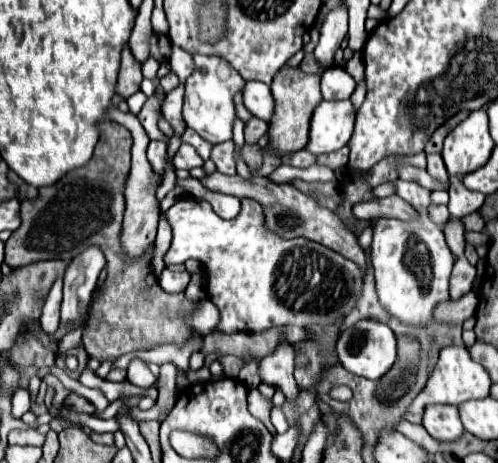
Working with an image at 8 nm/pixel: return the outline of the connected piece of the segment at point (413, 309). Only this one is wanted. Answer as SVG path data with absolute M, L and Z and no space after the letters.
M400 178L394 180L394 186L396 194L420 212L420 218L410 222L380 218L374 226L372 266L376 292L382 306L390 310L406 310L404 326L426 328L426 324L434 318L436 306L450 300L450 274L454 266L454 254L446 244L444 232L438 230L438 226L432 224L428 216L424 216L424 208L428 208L430 204L430 190Z

